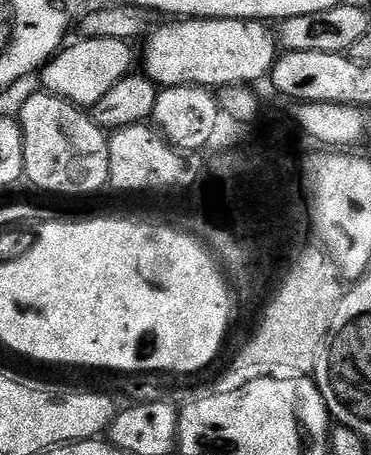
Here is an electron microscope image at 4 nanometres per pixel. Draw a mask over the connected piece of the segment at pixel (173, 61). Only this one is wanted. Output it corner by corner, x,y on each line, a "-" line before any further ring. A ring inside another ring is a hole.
198,17
169,22
169,25
161,24
153,29
143,42
142,73
157,87
198,85
219,91
251,86
251,81
260,81
263,77
265,80
272,72
278,56
277,34
263,21
244,21
240,17

